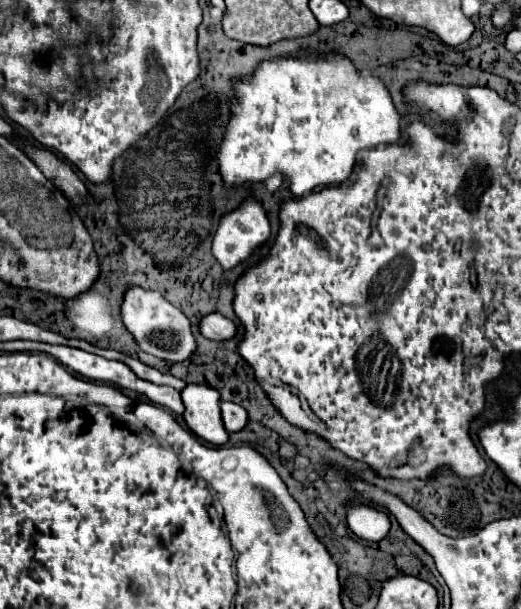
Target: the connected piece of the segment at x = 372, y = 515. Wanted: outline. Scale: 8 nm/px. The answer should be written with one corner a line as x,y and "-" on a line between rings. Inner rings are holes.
351,501
347,510
348,528
361,540
381,542
389,534
389,516
365,503

